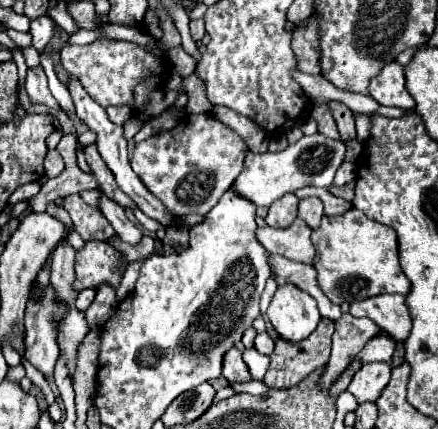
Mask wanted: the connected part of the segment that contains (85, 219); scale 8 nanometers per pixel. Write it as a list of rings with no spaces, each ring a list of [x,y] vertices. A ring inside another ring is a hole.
[[[68,195],[64,207],[84,241],[108,241],[114,235],[110,221],[100,211],[86,205],[78,195]]]

